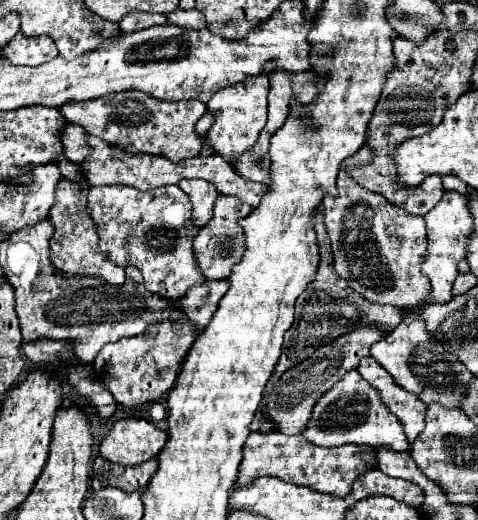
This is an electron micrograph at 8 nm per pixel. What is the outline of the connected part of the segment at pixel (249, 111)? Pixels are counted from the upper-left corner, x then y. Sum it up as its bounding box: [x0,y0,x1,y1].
[207,75,269,161]

